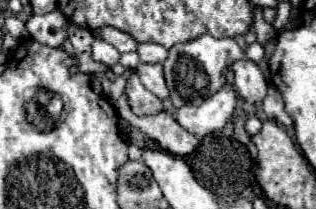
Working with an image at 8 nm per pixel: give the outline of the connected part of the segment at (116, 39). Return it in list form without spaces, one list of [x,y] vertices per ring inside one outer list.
[[[102,28],[102,30],[98,30],[98,32],[94,32],[94,36],[96,38],[102,38],[102,40],[106,40],[106,42],[110,42],[112,46],[116,46],[120,52],[134,52],[136,48],[138,48],[138,42],[130,36],[130,34],[126,34],[126,32],[120,32],[120,30],[116,30],[116,28]]]

